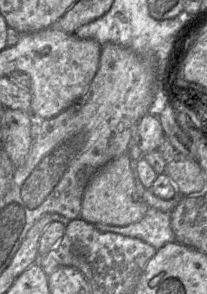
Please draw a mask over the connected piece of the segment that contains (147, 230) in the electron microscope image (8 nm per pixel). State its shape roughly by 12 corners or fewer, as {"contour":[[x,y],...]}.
{"contour":[[150,208],[127,226],[94,225],[155,249],[176,242],[170,213]]}

